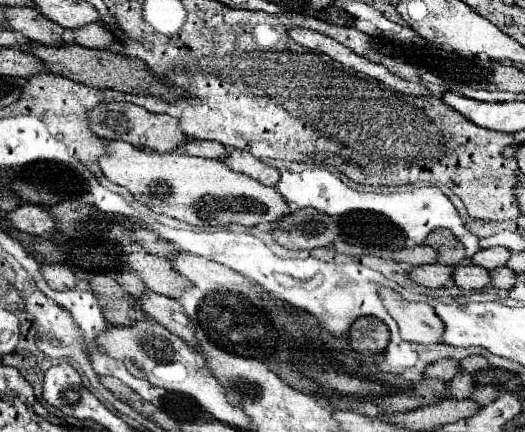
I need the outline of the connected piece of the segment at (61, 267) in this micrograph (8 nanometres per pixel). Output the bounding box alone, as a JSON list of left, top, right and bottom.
[40,264,76,290]

